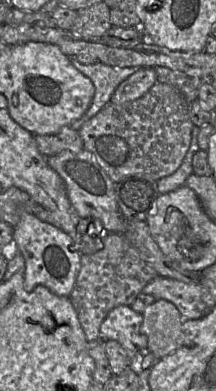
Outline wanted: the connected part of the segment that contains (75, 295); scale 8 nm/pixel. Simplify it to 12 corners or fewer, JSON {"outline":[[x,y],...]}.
{"outline":[[119,233],[81,255],[68,297],[88,342],[158,276]]}

